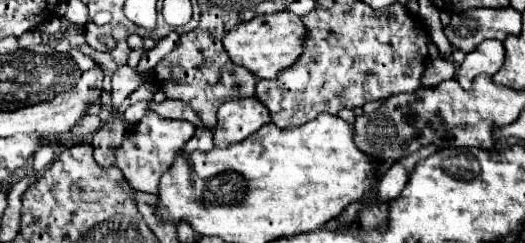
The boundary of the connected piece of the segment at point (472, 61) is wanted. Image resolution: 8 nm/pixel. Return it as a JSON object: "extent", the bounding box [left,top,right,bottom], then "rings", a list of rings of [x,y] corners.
{"extent":[457,41,505,87],"rings":[[[485,41],[475,47],[475,51],[467,53],[465,61],[461,63],[461,69],[457,73],[457,81],[461,87],[471,87],[473,79],[481,73],[495,75],[503,67],[505,59],[505,47],[501,41]]]}

